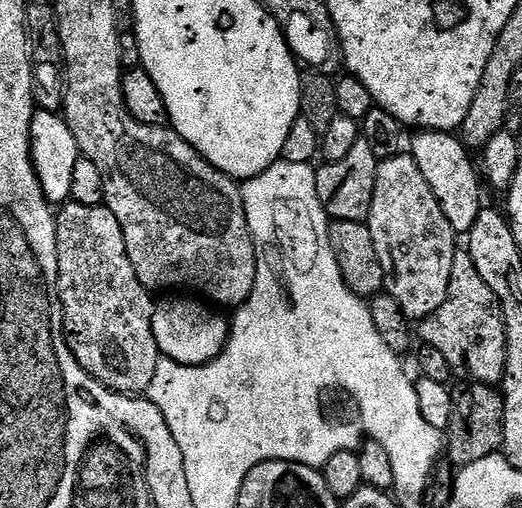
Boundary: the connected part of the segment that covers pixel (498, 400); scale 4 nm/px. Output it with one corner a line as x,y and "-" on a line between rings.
466,384
466,389
453,393
453,414
443,437
443,453
454,467
494,456
505,444
505,398
494,386

